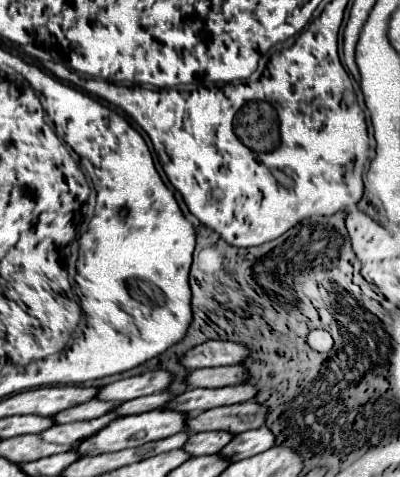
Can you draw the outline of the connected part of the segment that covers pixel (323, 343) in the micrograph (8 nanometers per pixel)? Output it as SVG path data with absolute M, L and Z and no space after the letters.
M313 329L309 333L307 341L309 341L311 349L315 349L315 351L331 351L331 347L333 347L333 337L325 329Z

